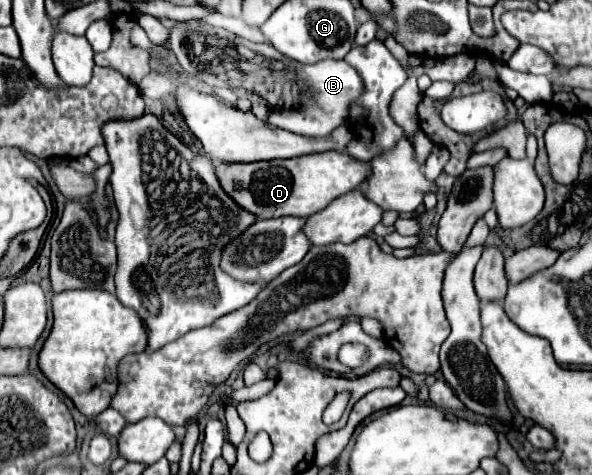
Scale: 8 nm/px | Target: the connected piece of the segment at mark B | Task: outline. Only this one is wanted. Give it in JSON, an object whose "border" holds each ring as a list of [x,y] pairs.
{"border":[[[333,59],[319,61],[319,63],[307,65],[307,67],[299,64],[297,72],[303,72],[305,81],[311,85],[311,93],[300,103],[299,111],[296,111],[296,108],[291,111],[269,109],[261,97],[257,101],[257,106],[252,107],[252,111],[261,119],[267,117],[266,121],[269,124],[271,124],[271,114],[273,114],[273,117],[276,118],[273,125],[292,133],[301,133],[305,137],[325,137],[335,127],[339,127],[347,121],[347,107],[351,107],[351,99],[357,99],[363,93],[363,81],[359,79],[359,73],[349,63],[333,61]]]}

